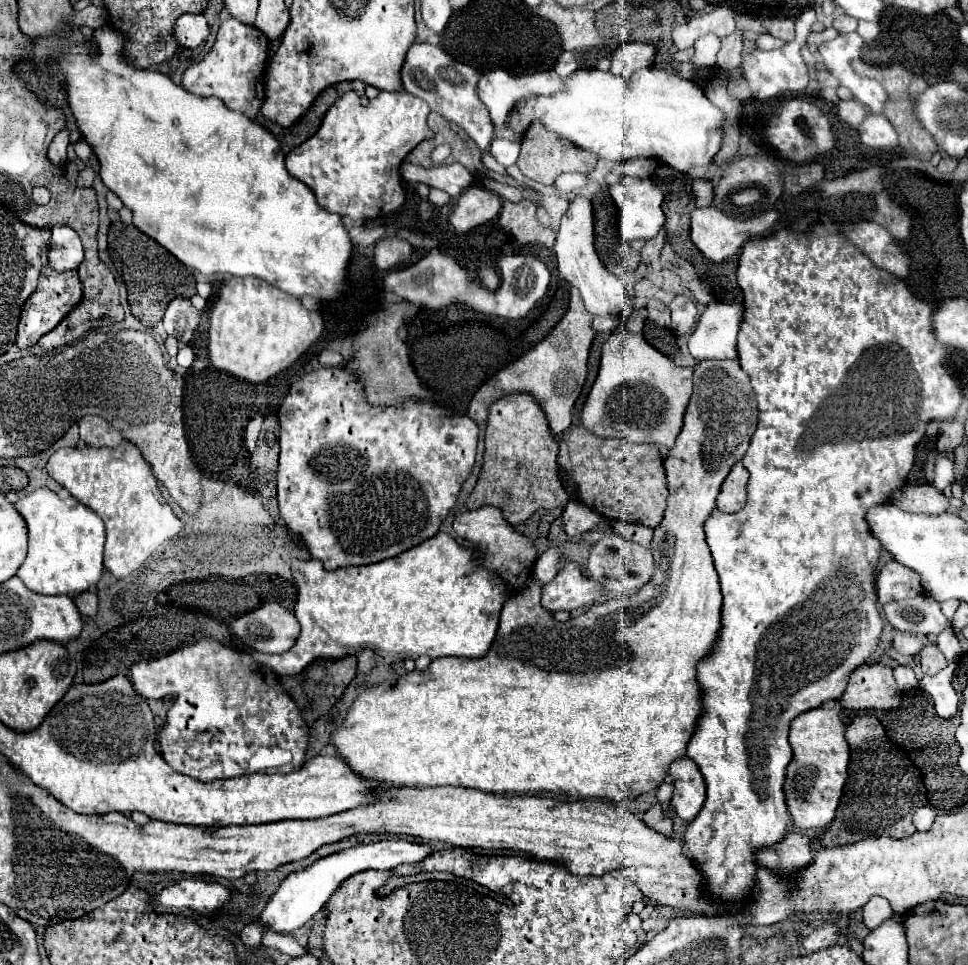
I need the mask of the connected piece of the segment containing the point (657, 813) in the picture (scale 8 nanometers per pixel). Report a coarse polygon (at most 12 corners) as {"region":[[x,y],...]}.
{"region":[[656,803],[642,819],[650,829],[672,835],[672,819]]}

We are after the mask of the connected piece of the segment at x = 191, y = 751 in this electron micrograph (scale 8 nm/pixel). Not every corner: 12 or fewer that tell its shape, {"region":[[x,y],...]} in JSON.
{"region":[[212,639],[134,663],[172,703],[164,761],[198,781],[304,763],[308,727],[278,677]]}

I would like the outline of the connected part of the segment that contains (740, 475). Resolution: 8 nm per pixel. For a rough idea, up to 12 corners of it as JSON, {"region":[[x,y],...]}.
{"region":[[736,463],[722,485],[716,507],[722,513],[746,505],[748,471]]}

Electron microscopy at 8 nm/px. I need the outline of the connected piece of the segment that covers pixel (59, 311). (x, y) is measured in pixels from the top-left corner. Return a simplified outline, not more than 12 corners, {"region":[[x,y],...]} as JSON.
{"region":[[40,273],[16,345],[30,349],[84,299],[78,273]]}

